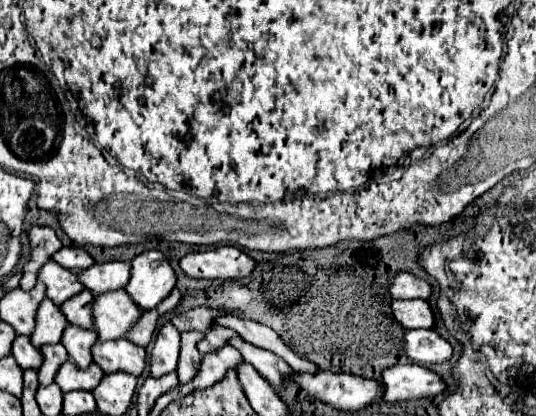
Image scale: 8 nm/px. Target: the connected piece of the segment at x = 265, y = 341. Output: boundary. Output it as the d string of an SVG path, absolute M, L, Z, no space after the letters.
M229 313L217 317L215 323L233 329L241 339L245 339L245 341L251 343L251 345L257 345L257 347L261 347L261 349L267 349L267 351L279 355L283 361L289 363L289 367L291 367L293 371L309 371L309 373L311 373L311 369L315 369L313 363L309 363L309 361L297 357L297 355L281 341L281 337L273 333L273 329L269 329L269 327L265 327L265 325L261 325L261 323L255 323L255 321L251 321L251 319L241 319L241 317L229 315Z

